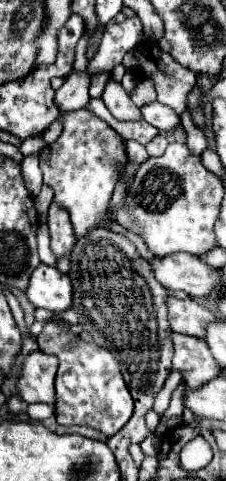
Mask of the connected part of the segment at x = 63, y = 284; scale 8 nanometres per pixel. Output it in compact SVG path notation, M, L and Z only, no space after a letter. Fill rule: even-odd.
M41 265L33 271L27 299L41 309L61 313L73 305L73 285L69 283L69 275L61 273L57 267Z

